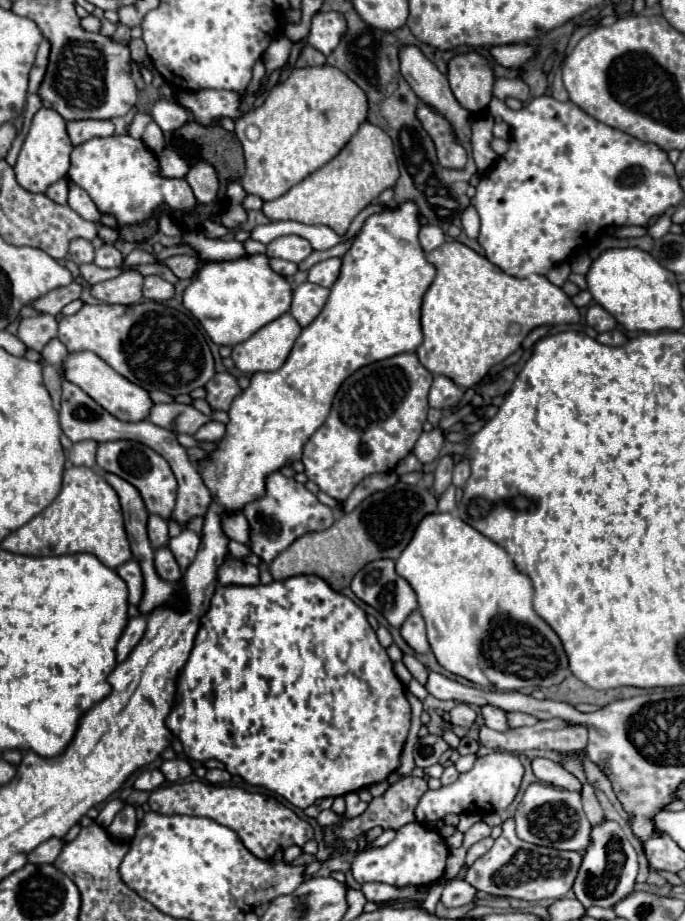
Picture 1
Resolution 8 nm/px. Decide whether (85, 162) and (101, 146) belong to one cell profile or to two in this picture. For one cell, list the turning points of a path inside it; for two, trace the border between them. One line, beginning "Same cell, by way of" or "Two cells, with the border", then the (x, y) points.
Same cell, by way of (95, 162)

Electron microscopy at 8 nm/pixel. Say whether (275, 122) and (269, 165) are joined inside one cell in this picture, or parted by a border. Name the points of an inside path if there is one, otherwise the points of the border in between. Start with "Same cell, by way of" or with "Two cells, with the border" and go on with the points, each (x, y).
Same cell, by way of (276, 144)

